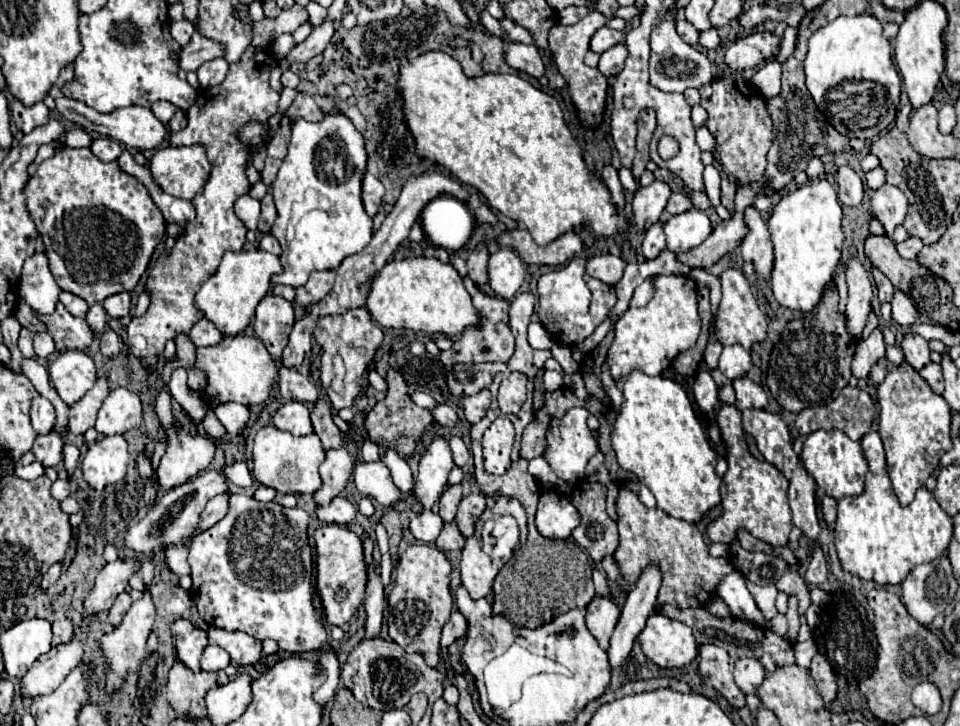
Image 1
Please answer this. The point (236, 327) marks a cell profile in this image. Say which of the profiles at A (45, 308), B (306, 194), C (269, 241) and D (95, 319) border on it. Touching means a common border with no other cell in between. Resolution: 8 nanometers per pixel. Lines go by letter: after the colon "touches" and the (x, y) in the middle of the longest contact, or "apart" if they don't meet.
A: apart
B: touches (277, 273)
C: touches (268, 251)
D: apart

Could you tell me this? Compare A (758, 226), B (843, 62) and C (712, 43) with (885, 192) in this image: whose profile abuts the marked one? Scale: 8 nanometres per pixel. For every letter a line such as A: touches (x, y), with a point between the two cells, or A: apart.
A: apart
B: apart
C: apart

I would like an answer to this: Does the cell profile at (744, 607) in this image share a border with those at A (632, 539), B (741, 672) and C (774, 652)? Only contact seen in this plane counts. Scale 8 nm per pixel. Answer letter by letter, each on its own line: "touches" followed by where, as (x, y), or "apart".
A: touches (720, 580)
B: apart
C: touches (748, 622)

